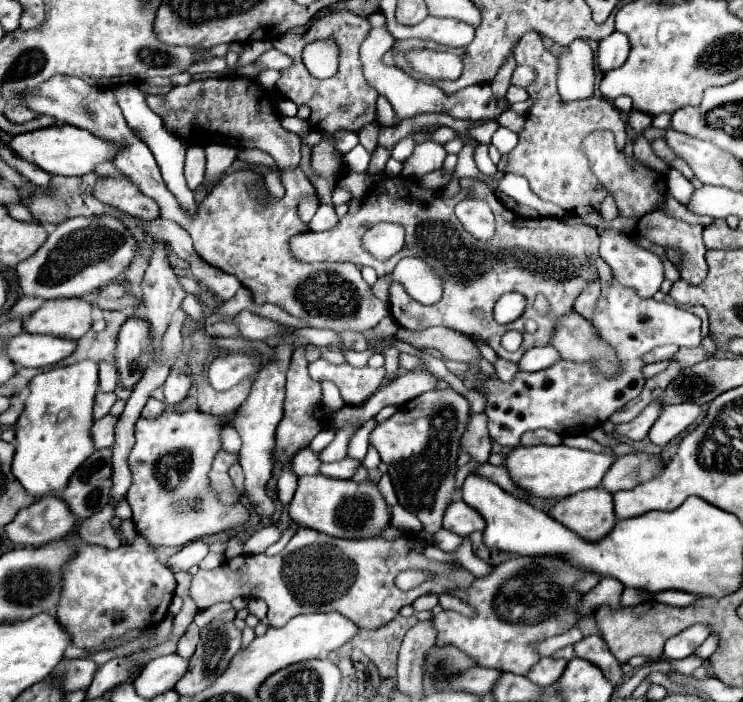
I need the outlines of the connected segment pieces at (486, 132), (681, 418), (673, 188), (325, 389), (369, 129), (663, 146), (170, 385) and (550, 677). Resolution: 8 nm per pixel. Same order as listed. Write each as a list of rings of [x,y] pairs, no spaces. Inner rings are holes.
[[[487,122],[485,126],[479,126],[479,128],[473,128],[471,132],[469,132],[469,136],[471,138],[475,138],[477,142],[483,142],[483,144],[491,144],[491,136],[493,136],[493,132],[499,128],[499,124],[497,122]]]
[[[669,404],[663,408],[661,416],[649,430],[649,440],[653,444],[665,446],[669,440],[679,436],[695,418],[699,416],[701,408],[697,404]]]
[[[671,168],[671,170],[667,172],[667,192],[669,192],[671,196],[675,196],[677,202],[687,204],[689,198],[691,198],[691,194],[693,194],[693,190],[695,190],[693,184],[691,184],[679,170]]]
[[[323,381],[322,387],[322,401],[334,412],[344,406],[344,401],[340,395],[339,389],[330,381]]]
[[[367,124],[358,131],[359,143],[370,153],[378,146],[379,124]]]
[[[659,138],[659,140],[655,140],[655,142],[651,144],[651,146],[653,146],[653,150],[655,150],[655,154],[657,154],[659,158],[663,158],[663,160],[665,160],[667,164],[669,164],[669,162],[673,162],[673,160],[677,158],[677,154],[675,154],[675,152],[673,152],[673,150],[671,150],[671,148],[667,146],[667,142],[665,142],[663,138]]]
[[[171,370],[171,374],[165,380],[165,404],[167,406],[175,406],[179,402],[183,402],[189,394],[191,388],[191,378],[179,370]]]
[[[543,657],[539,660],[539,664],[533,668],[533,672],[529,672],[527,676],[535,684],[549,686],[549,684],[555,684],[561,678],[565,666],[567,666],[567,660],[555,660],[552,657]]]

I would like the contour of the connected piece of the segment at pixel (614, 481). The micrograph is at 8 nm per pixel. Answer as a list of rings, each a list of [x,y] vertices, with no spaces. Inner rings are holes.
[[[647,452],[627,454],[615,460],[615,464],[605,474],[601,486],[611,494],[619,490],[633,490],[637,484],[655,478],[663,470],[663,466],[665,462],[659,460],[655,454]]]

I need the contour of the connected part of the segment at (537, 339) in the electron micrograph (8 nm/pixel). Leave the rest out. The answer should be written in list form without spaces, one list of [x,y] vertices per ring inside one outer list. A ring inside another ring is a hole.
[[[381,176],[361,200],[361,206],[355,214],[345,214],[339,220],[337,228],[329,232],[305,232],[301,236],[291,238],[291,252],[297,256],[297,260],[305,262],[351,262],[355,265],[370,266],[377,270],[379,276],[393,272],[393,268],[403,256],[423,258],[443,280],[443,298],[437,304],[423,306],[405,292],[403,284],[395,282],[391,286],[391,314],[397,324],[405,330],[427,330],[431,326],[445,326],[489,342],[489,346],[503,360],[519,362],[521,348],[517,352],[507,352],[501,346],[501,336],[507,330],[519,330],[523,334],[525,320],[535,320],[539,332],[525,332],[525,352],[533,346],[545,346],[551,342],[553,332],[547,320],[555,320],[557,324],[561,316],[569,314],[581,290],[597,278],[597,266],[591,256],[599,254],[599,230],[591,226],[567,226],[559,218],[523,218],[509,210],[505,204],[501,204],[501,200],[487,184],[471,178],[461,178],[461,186],[473,186],[473,198],[481,198],[491,206],[495,214],[493,240],[475,240],[459,224],[453,208],[459,200],[469,198],[465,192],[447,196],[443,190],[421,188],[419,182],[403,176]],[[379,222],[395,222],[405,228],[405,246],[389,260],[375,260],[367,250],[363,250],[361,244],[367,228]],[[507,292],[525,294],[527,310],[515,322],[501,326],[493,318],[493,306]],[[537,294],[545,294],[551,304],[551,314],[547,314],[547,318],[537,314],[533,308],[533,300]],[[475,308],[481,308],[485,312],[485,320],[479,320],[471,314]]]

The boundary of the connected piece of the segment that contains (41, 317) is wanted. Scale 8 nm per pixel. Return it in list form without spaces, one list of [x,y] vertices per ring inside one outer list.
[[[83,298],[45,300],[43,306],[25,320],[25,332],[51,334],[59,338],[79,340],[93,324],[91,304]]]

